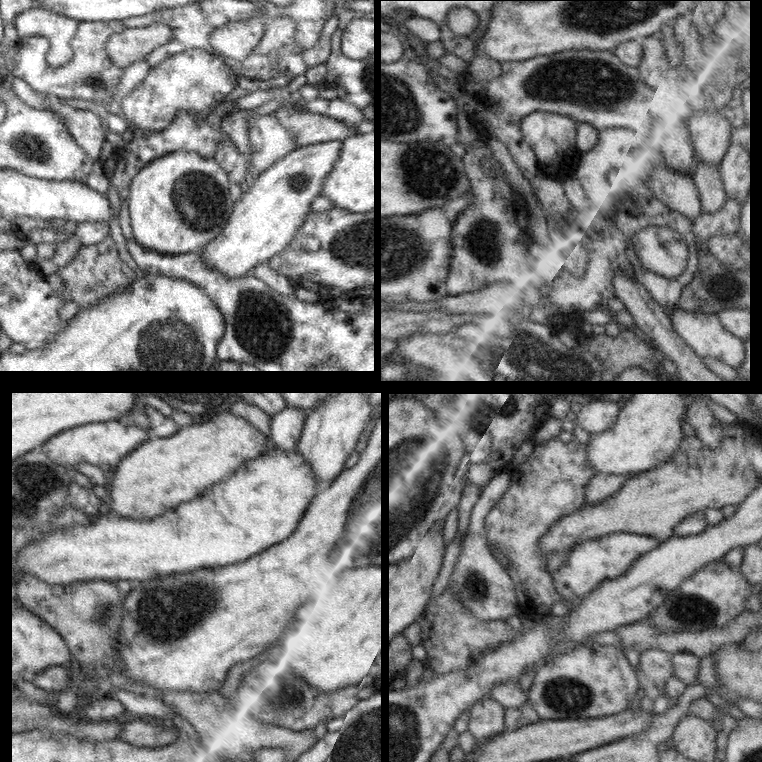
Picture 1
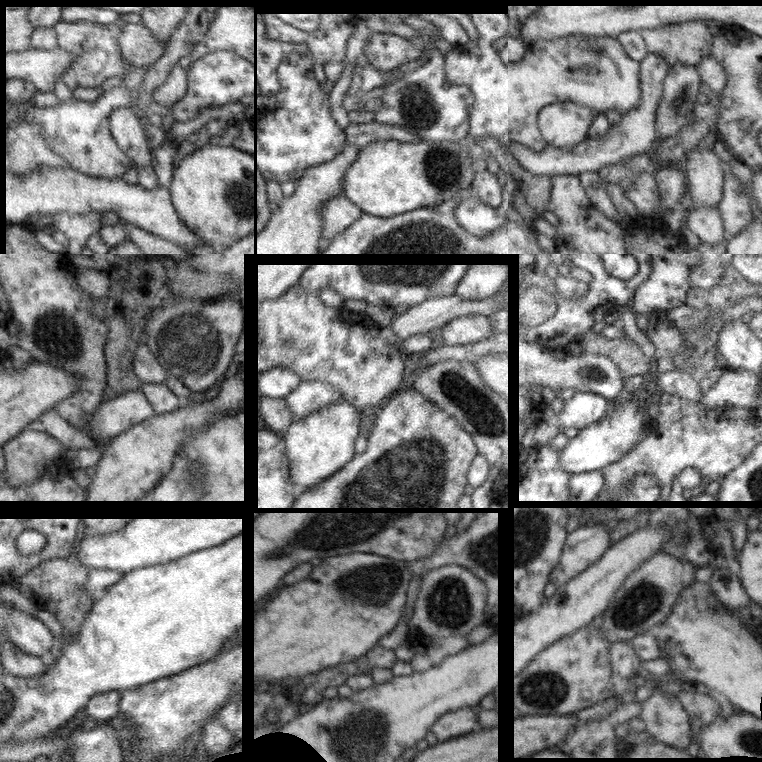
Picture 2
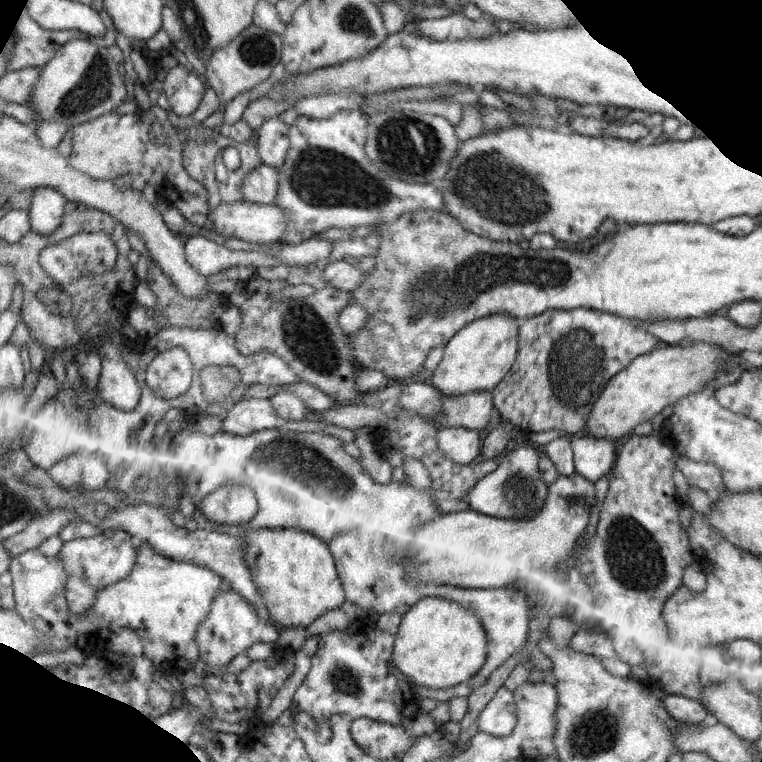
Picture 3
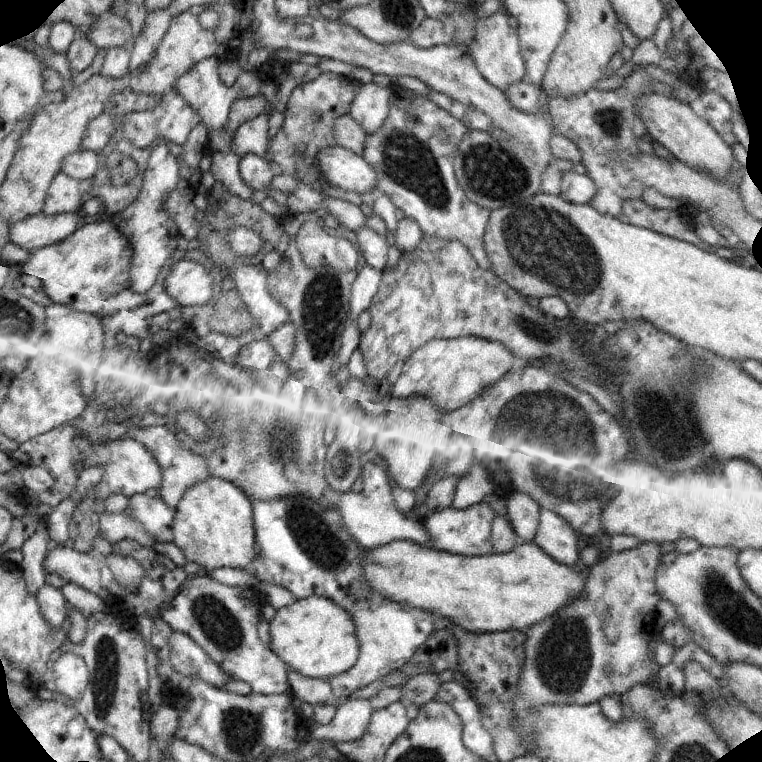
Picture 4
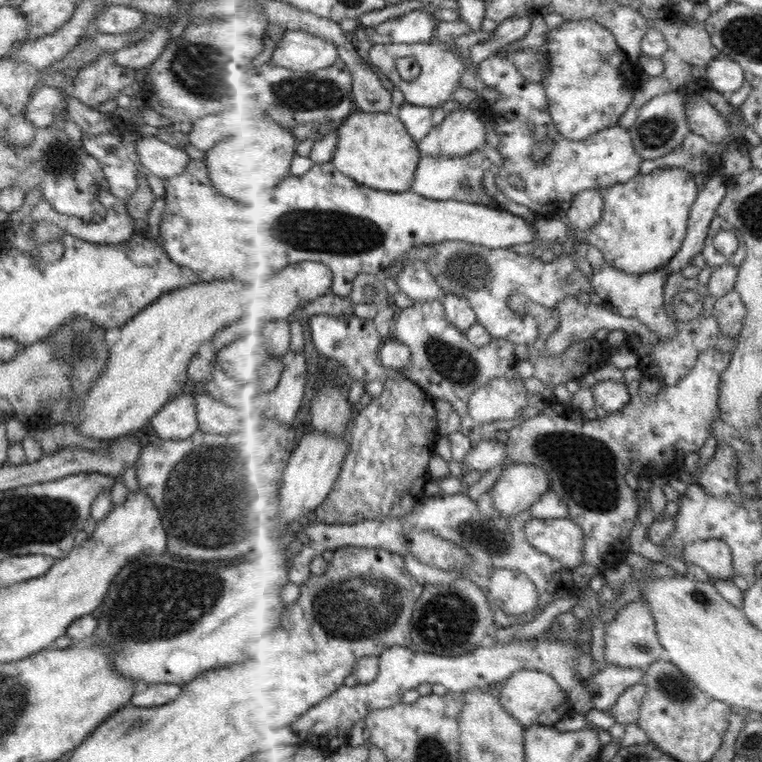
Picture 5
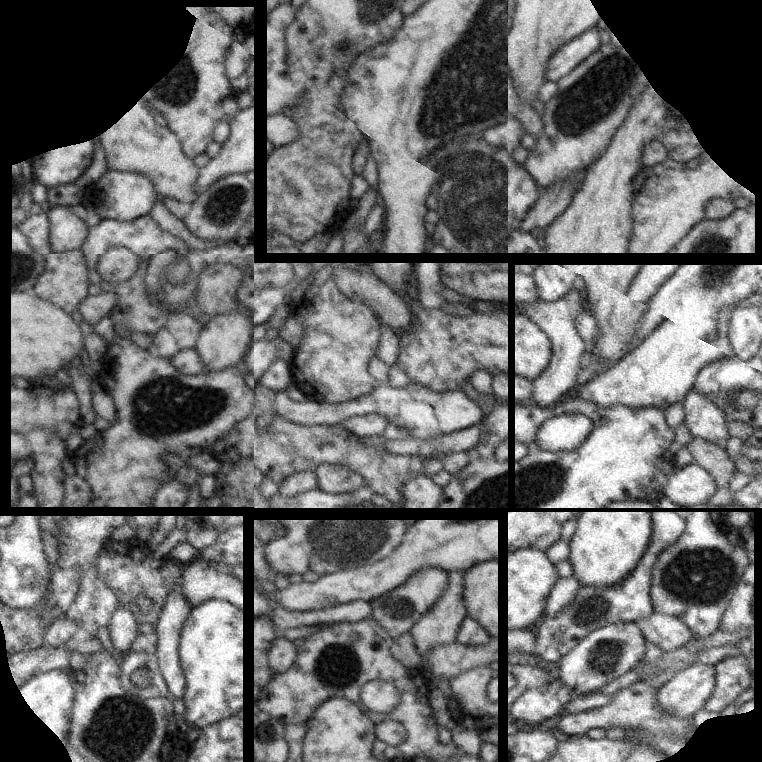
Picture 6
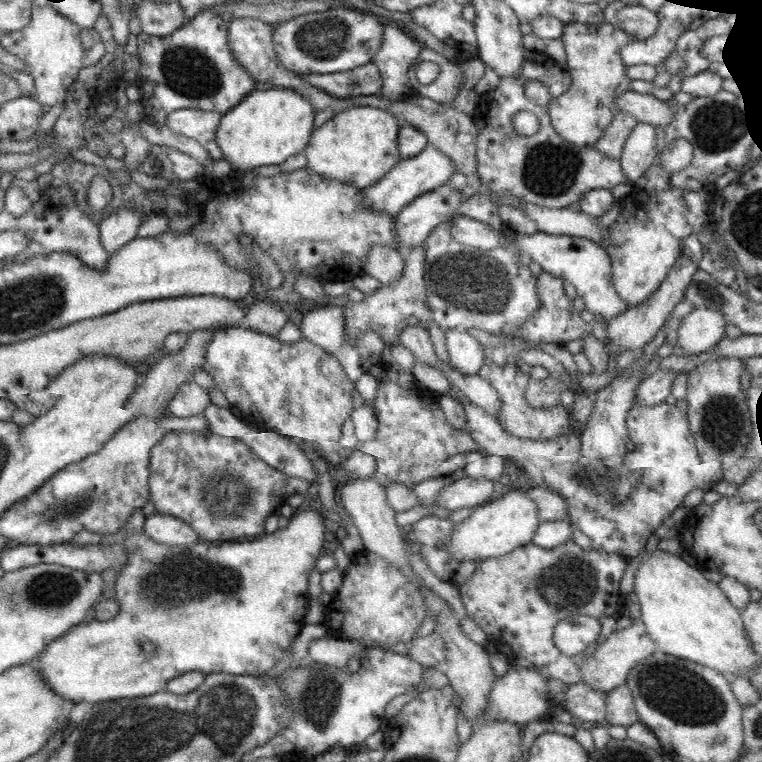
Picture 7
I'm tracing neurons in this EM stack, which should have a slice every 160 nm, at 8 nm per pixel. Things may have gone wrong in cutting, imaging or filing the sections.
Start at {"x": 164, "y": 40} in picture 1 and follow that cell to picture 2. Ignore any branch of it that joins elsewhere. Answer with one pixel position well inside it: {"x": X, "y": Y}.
{"x": 138, "y": 48}

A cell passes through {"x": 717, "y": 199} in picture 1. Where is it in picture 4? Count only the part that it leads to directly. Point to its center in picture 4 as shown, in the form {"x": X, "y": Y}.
{"x": 63, "y": 195}

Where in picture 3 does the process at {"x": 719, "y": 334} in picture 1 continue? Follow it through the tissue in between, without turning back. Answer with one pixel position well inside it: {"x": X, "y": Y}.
{"x": 47, "y": 209}

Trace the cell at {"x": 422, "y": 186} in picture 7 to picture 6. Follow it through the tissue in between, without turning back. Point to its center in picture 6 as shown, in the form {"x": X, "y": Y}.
{"x": 440, "y": 625}

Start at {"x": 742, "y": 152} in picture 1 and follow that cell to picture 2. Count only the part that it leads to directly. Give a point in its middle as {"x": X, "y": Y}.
{"x": 734, "y": 207}

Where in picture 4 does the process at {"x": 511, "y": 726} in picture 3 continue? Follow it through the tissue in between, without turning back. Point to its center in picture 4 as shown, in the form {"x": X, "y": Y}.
{"x": 353, "y": 717}

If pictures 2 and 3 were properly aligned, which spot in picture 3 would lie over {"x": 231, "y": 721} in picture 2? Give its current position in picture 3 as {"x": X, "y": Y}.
{"x": 673, "y": 152}

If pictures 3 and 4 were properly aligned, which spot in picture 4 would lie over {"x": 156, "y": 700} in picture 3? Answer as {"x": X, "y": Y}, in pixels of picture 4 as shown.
{"x": 43, "y": 543}

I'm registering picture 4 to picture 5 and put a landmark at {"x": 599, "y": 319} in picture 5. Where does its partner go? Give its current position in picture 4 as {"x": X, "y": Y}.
{"x": 193, "y": 226}

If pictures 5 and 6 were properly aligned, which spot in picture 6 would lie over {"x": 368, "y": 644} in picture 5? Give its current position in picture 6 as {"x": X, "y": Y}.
{"x": 282, "y": 149}

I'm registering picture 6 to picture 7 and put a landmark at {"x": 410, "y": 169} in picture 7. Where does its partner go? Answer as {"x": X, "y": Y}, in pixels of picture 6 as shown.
{"x": 454, "y": 601}

